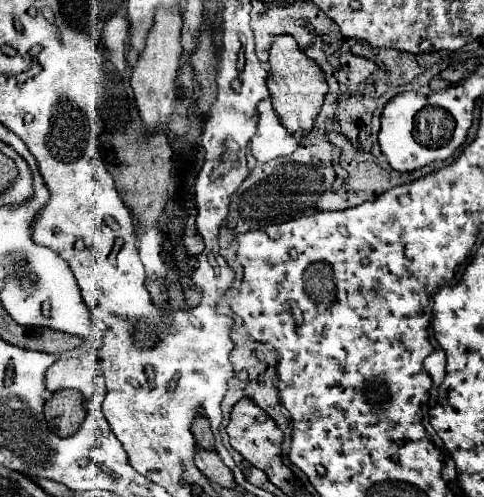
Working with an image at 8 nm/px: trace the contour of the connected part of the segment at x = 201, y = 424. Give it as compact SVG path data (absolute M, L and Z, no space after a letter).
M197 417L193 421L193 435L195 435L195 441L201 449L213 449L213 433L209 429L209 421L205 417Z

